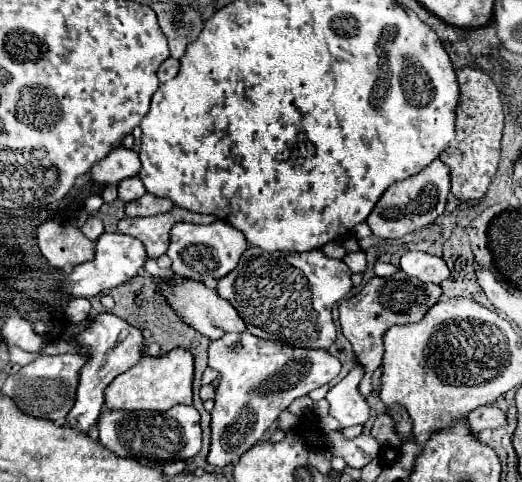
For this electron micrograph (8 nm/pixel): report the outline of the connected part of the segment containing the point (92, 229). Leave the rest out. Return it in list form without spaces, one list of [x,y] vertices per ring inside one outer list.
[[[88,217],[86,225],[82,227],[82,233],[84,233],[84,235],[88,235],[88,239],[96,243],[96,241],[98,241],[98,237],[104,233],[102,221],[100,221],[100,219],[96,219],[96,217]]]

